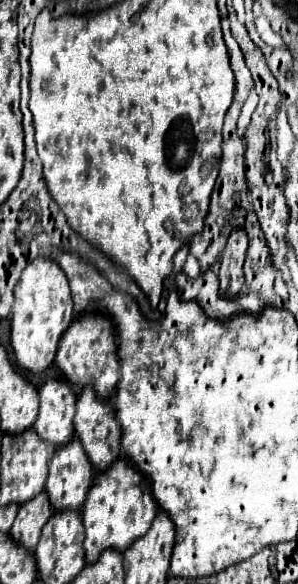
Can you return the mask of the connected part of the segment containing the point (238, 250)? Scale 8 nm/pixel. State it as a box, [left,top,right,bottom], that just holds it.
[219,229,249,297]

